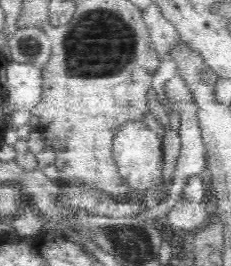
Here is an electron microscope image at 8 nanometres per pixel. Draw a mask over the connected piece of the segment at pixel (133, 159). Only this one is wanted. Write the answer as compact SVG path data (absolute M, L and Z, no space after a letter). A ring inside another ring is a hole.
M143 121L125 124L113 142L113 157L132 188L144 190L162 174L162 140Z

